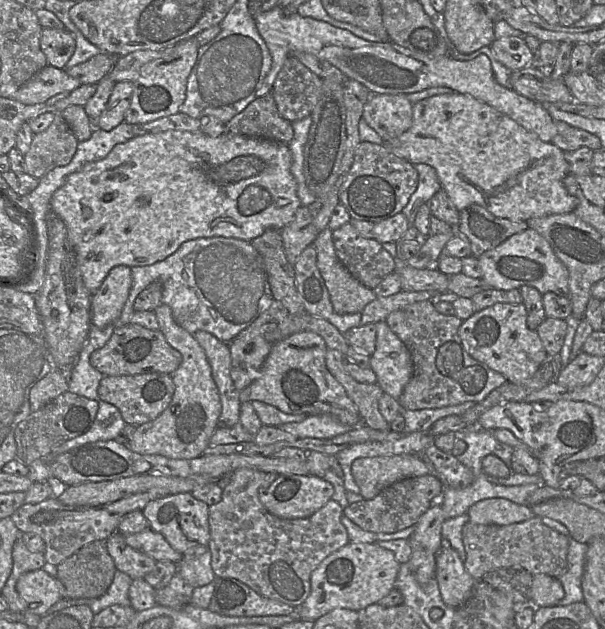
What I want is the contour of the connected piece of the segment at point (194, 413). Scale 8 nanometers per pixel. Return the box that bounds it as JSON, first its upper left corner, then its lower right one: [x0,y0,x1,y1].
[127,303,221,459]

